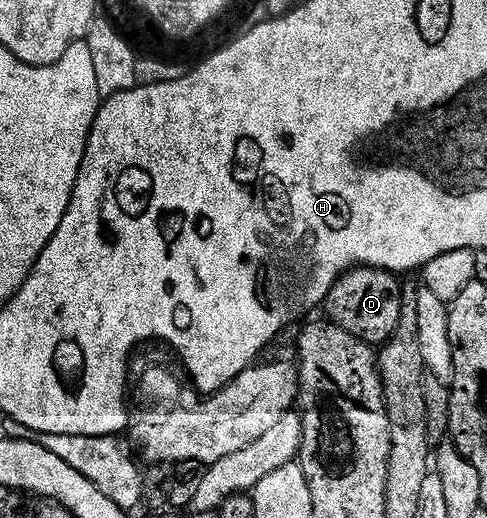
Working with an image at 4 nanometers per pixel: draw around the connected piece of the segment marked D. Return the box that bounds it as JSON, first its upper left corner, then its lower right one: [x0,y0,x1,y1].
[323,266,403,348]

